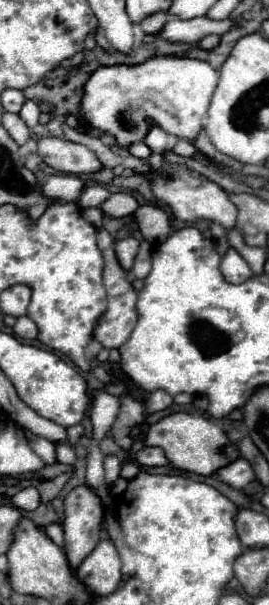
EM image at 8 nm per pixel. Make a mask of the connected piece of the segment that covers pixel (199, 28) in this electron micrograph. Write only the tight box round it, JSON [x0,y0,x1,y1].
[143,17,233,43]

